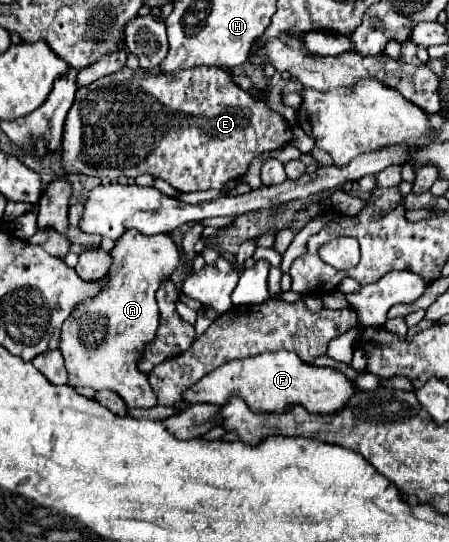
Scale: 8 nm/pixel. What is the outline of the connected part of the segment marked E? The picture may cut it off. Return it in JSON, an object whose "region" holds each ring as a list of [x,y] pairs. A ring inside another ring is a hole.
{"region":[[[194,67],[194,69],[184,69],[172,75],[162,73],[160,69],[152,69],[152,71],[144,71],[144,69],[122,69],[120,73],[102,77],[98,81],[94,81],[92,85],[86,85],[82,89],[76,91],[76,101],[72,105],[72,109],[68,111],[66,117],[66,125],[64,125],[64,137],[62,137],[62,161],[66,167],[66,173],[86,173],[86,175],[98,175],[98,177],[108,177],[110,181],[116,181],[118,177],[138,177],[142,173],[150,173],[154,177],[160,177],[164,181],[168,181],[174,189],[178,191],[206,191],[206,189],[224,189],[228,185],[228,181],[234,179],[242,179],[246,169],[250,167],[252,159],[258,157],[264,151],[274,151],[280,149],[284,145],[288,145],[292,141],[292,129],[288,125],[288,121],[274,109],[270,109],[270,105],[264,99],[256,99],[254,95],[242,91],[226,71],[218,69],[218,67]]]}

